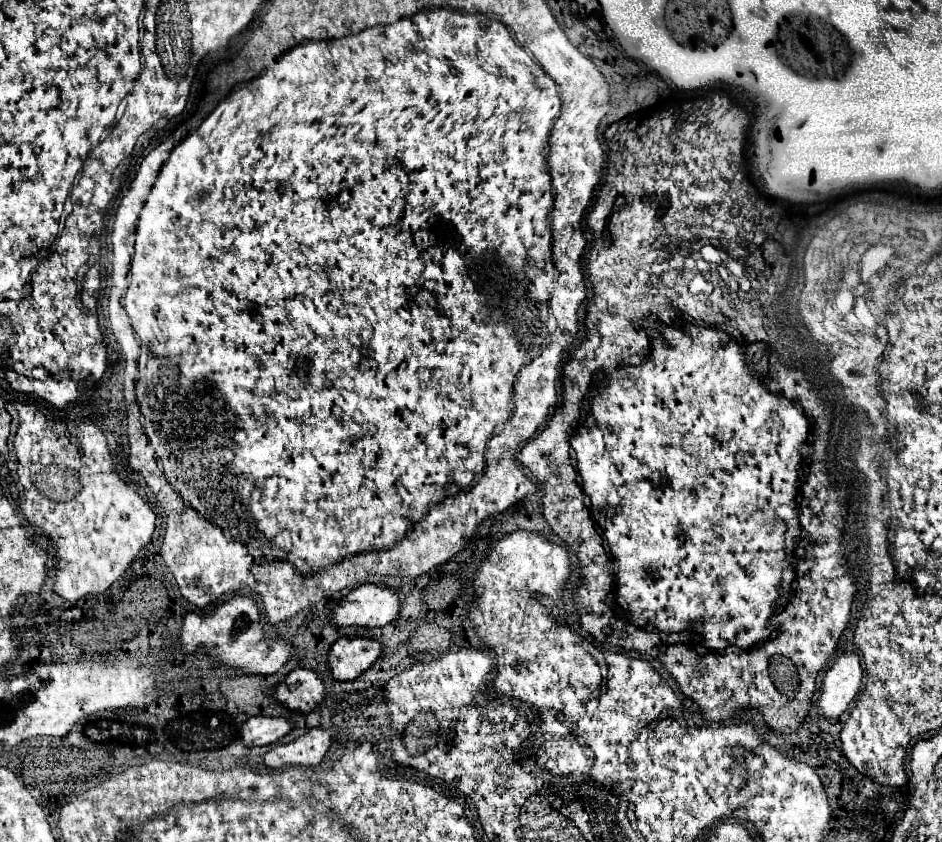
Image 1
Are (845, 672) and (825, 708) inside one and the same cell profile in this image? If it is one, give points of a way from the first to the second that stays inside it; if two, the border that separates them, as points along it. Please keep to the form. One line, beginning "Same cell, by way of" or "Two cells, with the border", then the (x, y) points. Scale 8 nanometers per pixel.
Same cell, by way of (833, 690)

